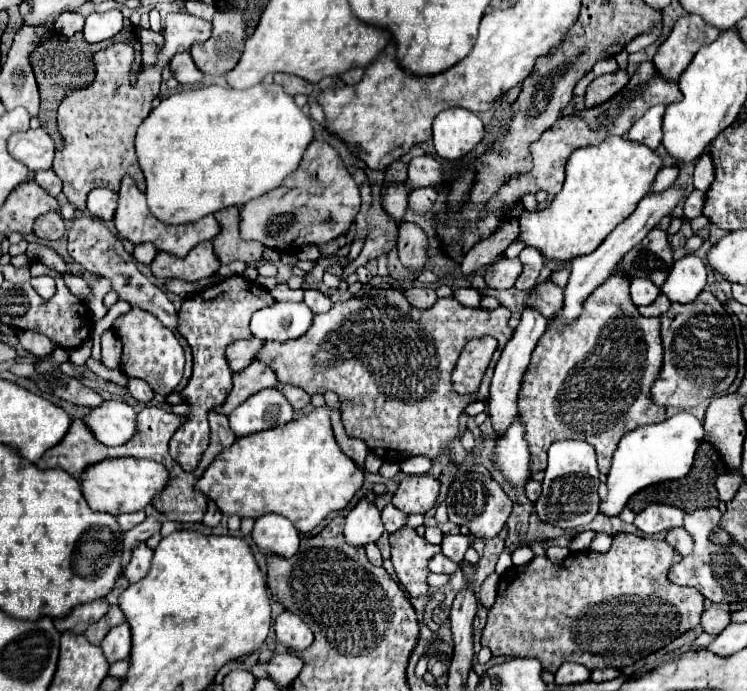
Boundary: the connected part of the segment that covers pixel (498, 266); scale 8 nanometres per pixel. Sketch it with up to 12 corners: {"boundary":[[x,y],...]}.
{"boundary":[[498,258],[486,268],[488,288],[512,288],[522,272],[518,258]]}

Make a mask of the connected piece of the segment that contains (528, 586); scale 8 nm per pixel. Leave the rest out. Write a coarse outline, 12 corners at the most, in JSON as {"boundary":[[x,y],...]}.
{"boundary":[[666,540],[500,576],[492,656],[630,666],[700,624]]}

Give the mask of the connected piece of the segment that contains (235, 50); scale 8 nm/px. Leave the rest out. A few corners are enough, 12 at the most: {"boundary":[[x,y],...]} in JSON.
{"boundary":[[216,12],[212,36],[192,46],[204,74],[224,76],[240,60],[244,22]]}

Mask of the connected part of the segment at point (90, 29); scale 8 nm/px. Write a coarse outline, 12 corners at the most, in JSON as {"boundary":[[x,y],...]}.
{"boundary":[[122,12],[90,14],[82,30],[90,44],[108,40],[122,30]]}

